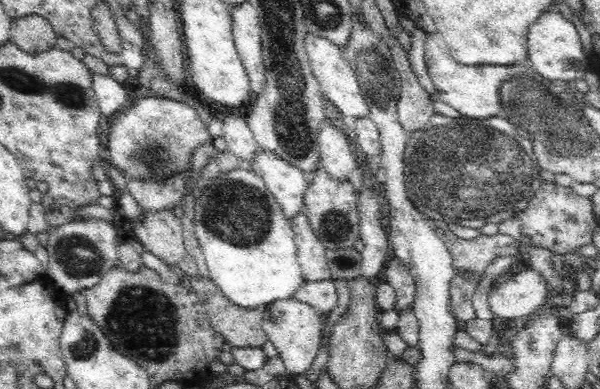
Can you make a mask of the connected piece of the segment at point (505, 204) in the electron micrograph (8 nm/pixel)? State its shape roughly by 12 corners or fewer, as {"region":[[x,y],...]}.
{"region":[[434,114],[404,192],[439,226],[514,218],[544,182],[499,115]]}

